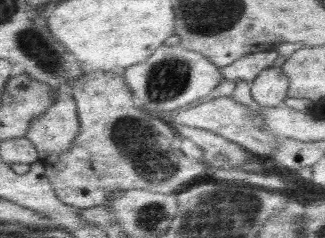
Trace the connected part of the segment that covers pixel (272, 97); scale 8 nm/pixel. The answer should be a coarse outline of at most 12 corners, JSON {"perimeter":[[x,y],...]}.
{"perimeter":[[268,66],[249,83],[252,99],[276,108],[287,97],[289,80]]}

